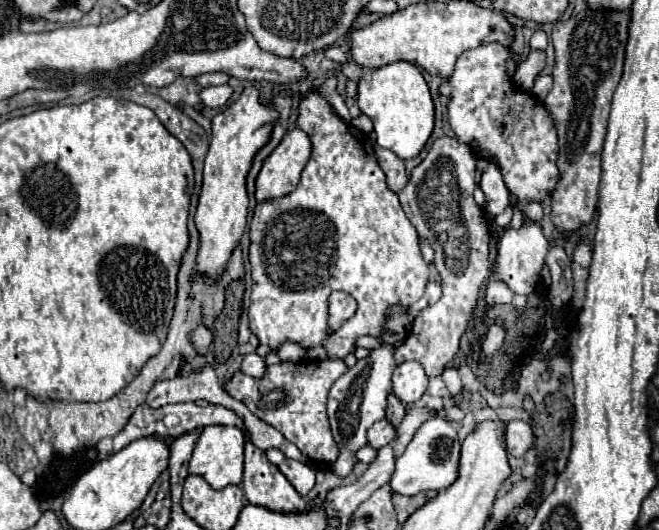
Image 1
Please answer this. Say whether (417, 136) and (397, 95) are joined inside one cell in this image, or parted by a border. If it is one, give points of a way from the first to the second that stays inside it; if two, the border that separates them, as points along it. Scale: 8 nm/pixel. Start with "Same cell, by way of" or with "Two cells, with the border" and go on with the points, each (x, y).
Same cell, by way of (413, 129), (405, 120)

